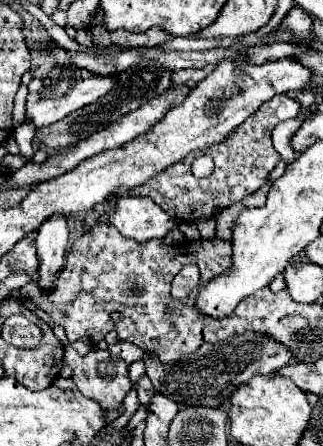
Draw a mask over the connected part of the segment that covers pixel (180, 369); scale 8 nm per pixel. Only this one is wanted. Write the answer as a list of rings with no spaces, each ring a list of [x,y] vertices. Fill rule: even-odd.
[[[246,331],[242,335],[234,335],[226,341],[218,343],[204,343],[200,349],[186,359],[180,359],[176,363],[162,363],[156,355],[146,353],[146,375],[150,377],[154,389],[168,399],[184,405],[202,405],[202,407],[222,407],[228,397],[248,379],[252,379],[256,373],[270,375],[284,365],[288,365],[292,359],[292,351],[278,343],[276,339],[264,335],[264,333],[252,333]]]

